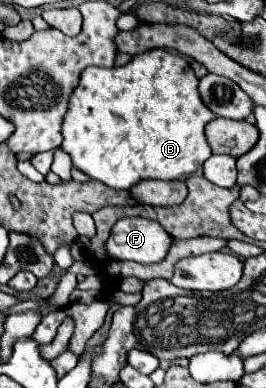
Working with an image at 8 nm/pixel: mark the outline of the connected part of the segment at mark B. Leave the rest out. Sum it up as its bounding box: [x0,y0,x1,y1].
[60,48,216,190]

